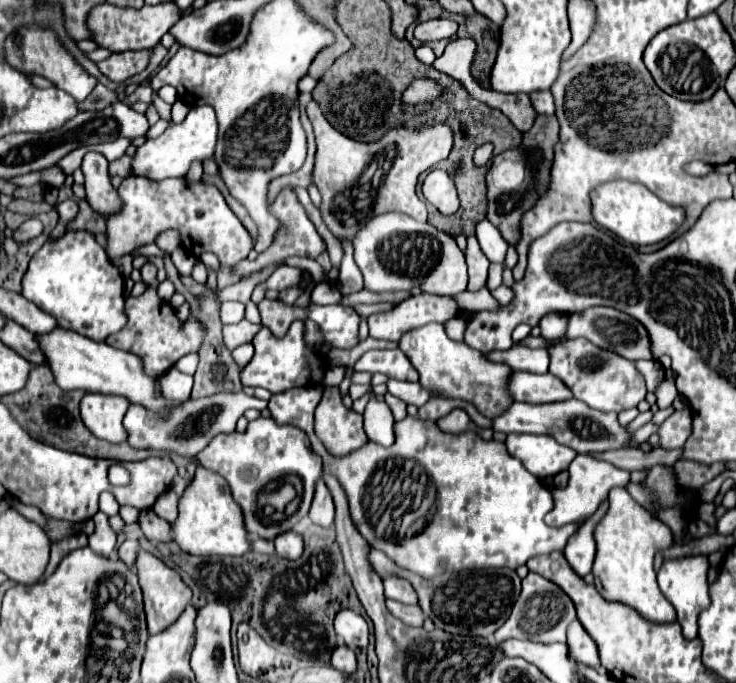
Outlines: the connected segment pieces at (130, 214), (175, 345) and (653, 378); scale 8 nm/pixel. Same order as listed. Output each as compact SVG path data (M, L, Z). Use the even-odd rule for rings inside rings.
M129 176L119 186L119 198L123 202L121 212L107 216L107 256L121 258L137 246L155 242L161 230L175 228L181 236L191 236L193 242L201 244L219 256L221 264L237 264L247 258L253 248L253 240L239 222L239 218L227 206L223 194L211 184L189 184L185 178L167 178L153 182L143 176Z
M149 286L137 298L129 296L125 300L125 312L127 312L127 318L129 318L127 326L123 330L119 330L117 334L111 334L105 342L113 348L121 348L121 350L129 350L129 352L137 354L143 360L145 372L149 376L159 378L171 366L175 366L175 362L181 356L185 356L189 352L199 352L199 348L203 344L205 326L195 316L189 316L187 320L177 318L171 304L159 298L155 286Z
M639 360L639 362L635 362L635 366L645 376L649 392L655 392L659 388L659 384L665 380L663 366L657 360Z

